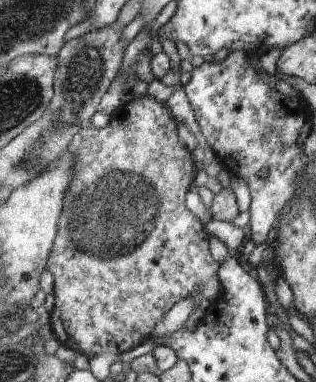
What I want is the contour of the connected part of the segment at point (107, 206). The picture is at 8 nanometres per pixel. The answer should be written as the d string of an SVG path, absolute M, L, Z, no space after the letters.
M144 95L139 99L131 97L125 99L114 110L106 127L97 129L88 125L82 130L73 154L75 162L73 182L65 196L65 208L61 214L57 238L47 266L55 277L55 304L50 312L50 323L62 345L84 354L90 360L102 353L128 352L140 346L144 340L153 336L158 324L164 320L174 306L181 300L191 297L194 292L201 293L202 298L217 300L223 288L218 275L222 264L212 258L208 241L210 233L206 231L204 223L186 206L188 188L192 186L192 182L196 182L196 166L194 166L192 152L180 142L178 122L166 103L156 102L150 95Z

